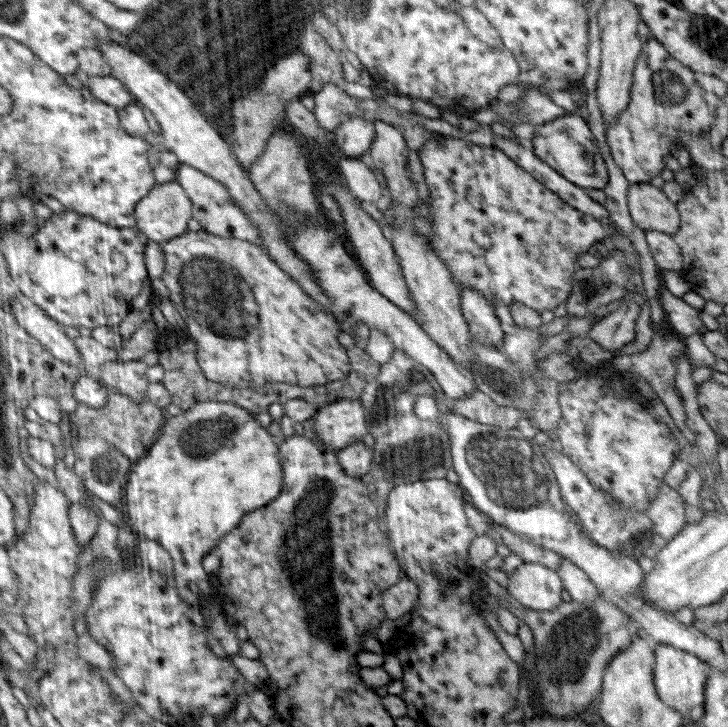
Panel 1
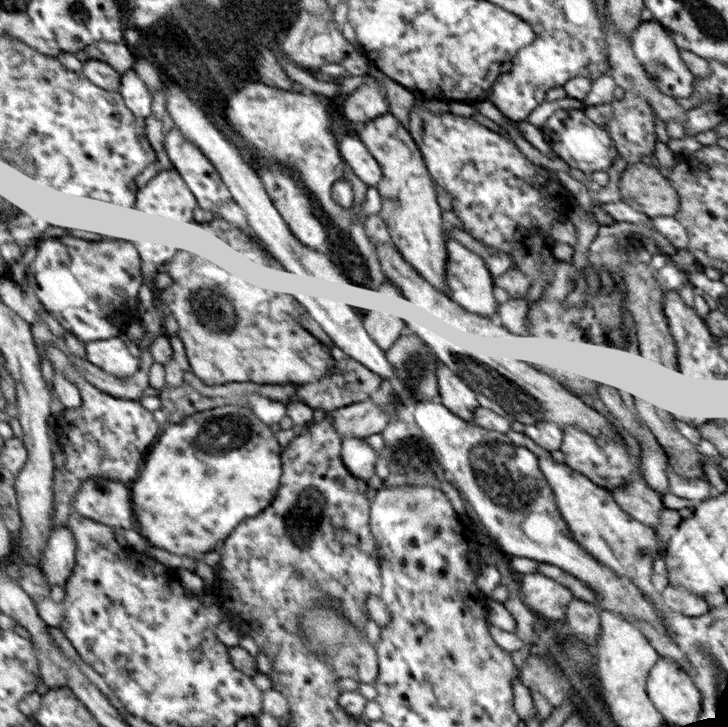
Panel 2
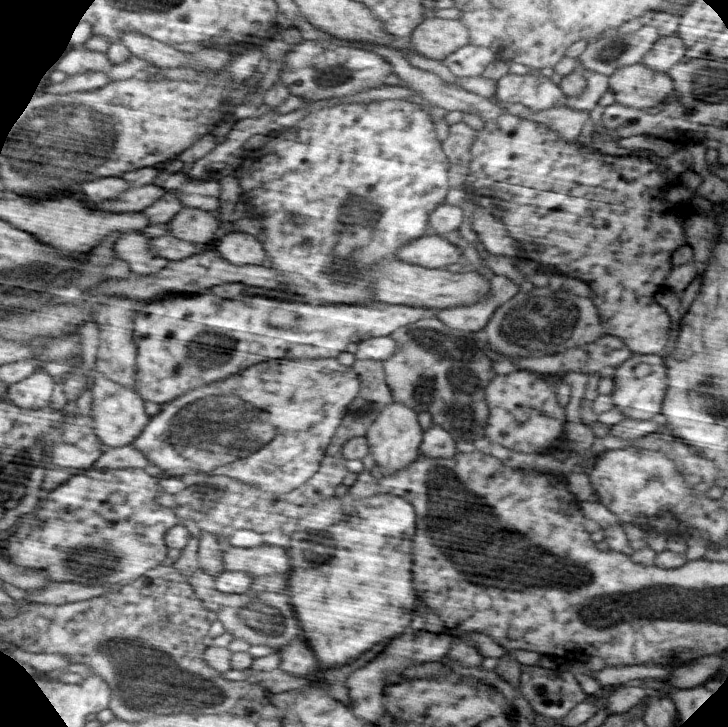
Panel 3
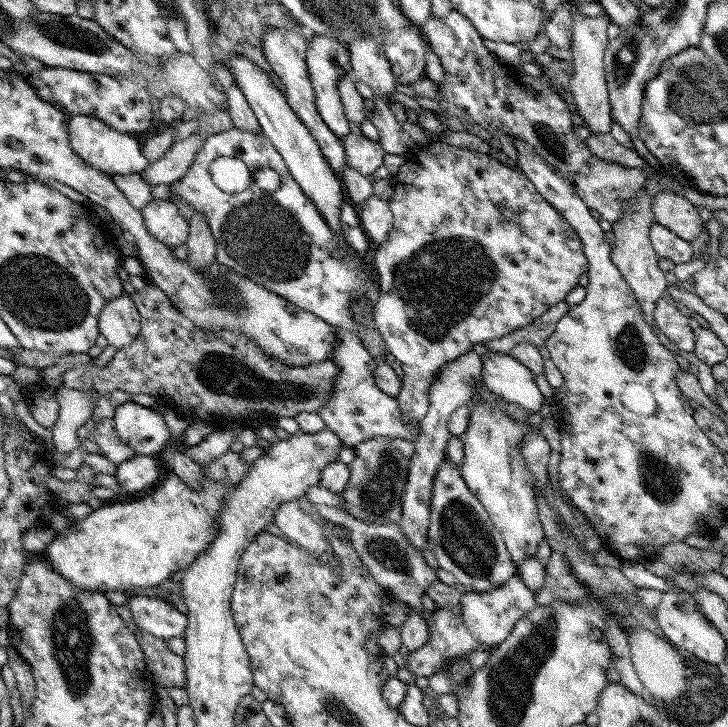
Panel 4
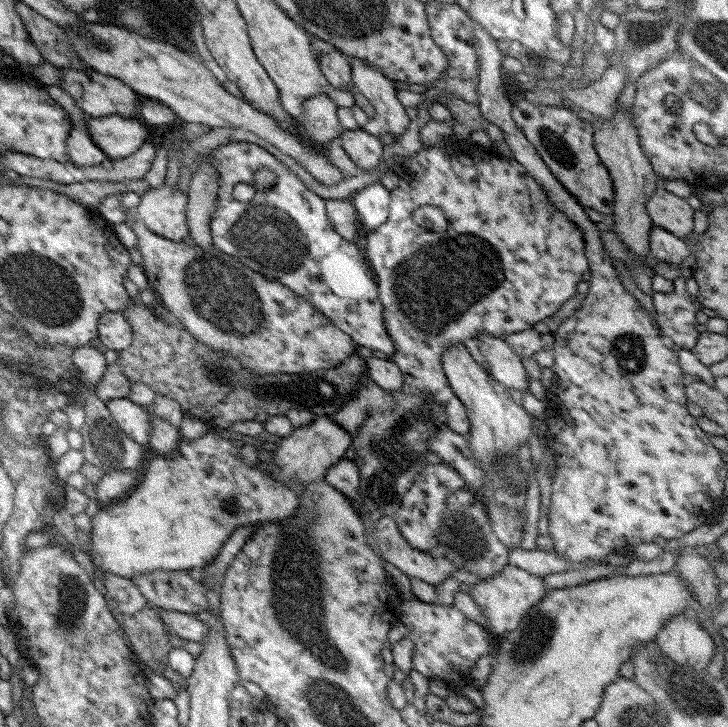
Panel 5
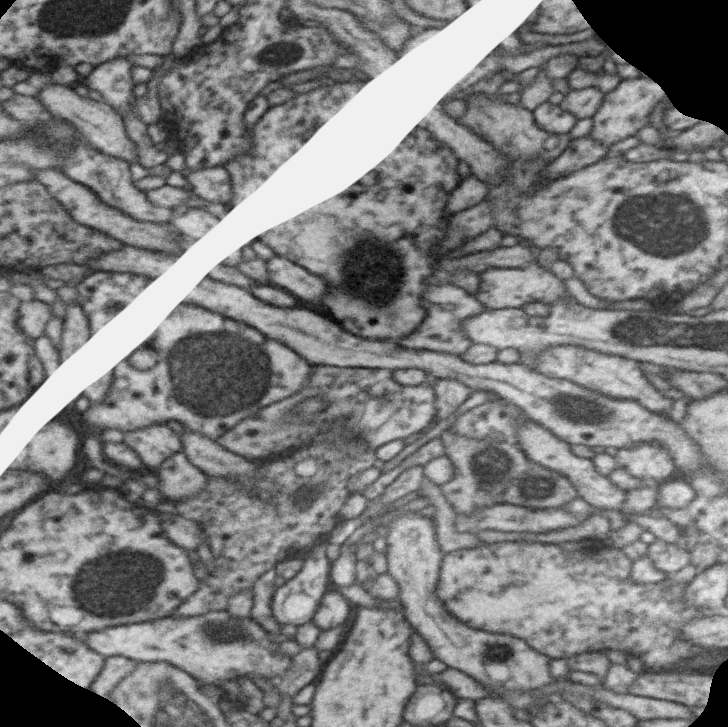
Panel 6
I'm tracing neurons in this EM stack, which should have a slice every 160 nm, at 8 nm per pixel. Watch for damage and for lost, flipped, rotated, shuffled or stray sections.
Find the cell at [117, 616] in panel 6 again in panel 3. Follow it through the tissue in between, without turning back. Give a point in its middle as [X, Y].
[105, 526]

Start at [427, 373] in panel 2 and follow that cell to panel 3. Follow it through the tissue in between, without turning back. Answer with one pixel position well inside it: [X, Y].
[445, 372]

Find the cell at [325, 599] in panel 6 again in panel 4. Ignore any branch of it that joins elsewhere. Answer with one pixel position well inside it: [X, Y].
[141, 472]

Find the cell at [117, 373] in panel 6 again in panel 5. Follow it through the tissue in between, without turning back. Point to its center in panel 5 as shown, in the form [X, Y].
[284, 233]

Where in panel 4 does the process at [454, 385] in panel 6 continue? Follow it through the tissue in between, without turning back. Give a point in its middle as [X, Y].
[454, 274]

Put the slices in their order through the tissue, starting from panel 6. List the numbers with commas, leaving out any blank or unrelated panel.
6, 4, 5, 3, 1, 2

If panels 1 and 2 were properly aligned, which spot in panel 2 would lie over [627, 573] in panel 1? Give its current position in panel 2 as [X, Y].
[625, 580]

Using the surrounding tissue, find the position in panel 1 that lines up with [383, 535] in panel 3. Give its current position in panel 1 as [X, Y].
[246, 489]

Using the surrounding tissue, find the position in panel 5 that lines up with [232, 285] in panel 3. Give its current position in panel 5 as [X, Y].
[339, 212]

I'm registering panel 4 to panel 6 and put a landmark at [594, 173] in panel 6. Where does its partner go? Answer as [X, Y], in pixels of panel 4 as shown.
[661, 395]

